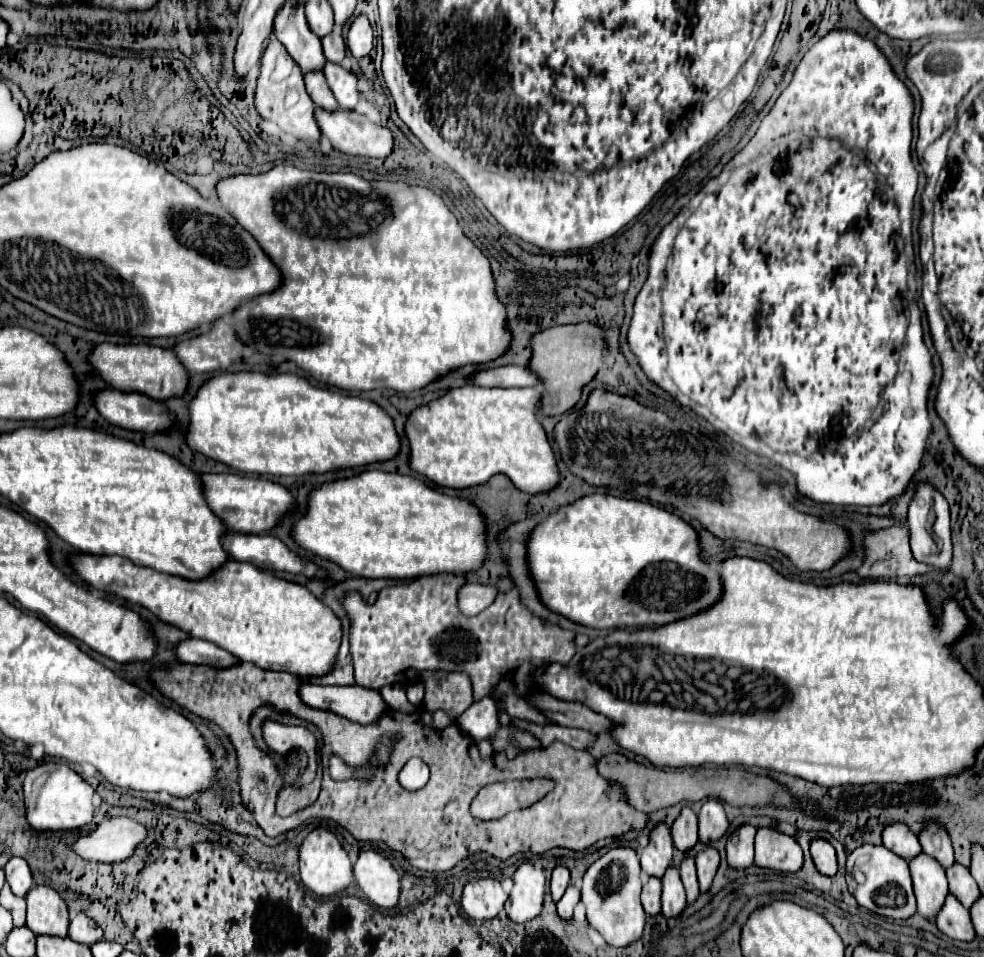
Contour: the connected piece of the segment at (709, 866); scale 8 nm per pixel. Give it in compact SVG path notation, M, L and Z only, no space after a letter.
M706 847L706 851L696 855L696 869L698 869L698 883L700 883L700 893L708 893L712 879L718 871L720 865L720 855L714 847Z

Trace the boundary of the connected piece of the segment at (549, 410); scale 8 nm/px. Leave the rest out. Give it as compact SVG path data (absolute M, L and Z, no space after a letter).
M576 323L576 325L556 325L542 333L536 333L532 339L534 355L530 369L542 377L542 413L544 415L562 415L572 409L582 393L582 387L588 385L608 353L608 343L604 331L596 323Z

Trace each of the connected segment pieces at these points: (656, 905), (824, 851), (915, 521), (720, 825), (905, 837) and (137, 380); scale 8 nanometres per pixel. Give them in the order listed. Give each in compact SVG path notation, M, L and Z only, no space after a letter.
M650 877L644 883L644 889L642 889L642 905L644 905L644 911L648 915L660 915L662 913L660 895L662 895L662 883L660 883L660 879Z
M814 839L812 845L810 845L810 853L812 853L812 859L814 859L816 869L822 875L826 875L826 877L834 877L836 875L836 871L838 871L836 851L834 851L834 847L828 841Z
M918 481L914 485L914 497L908 505L908 529L910 529L910 547L918 561L930 563L940 569L948 569L952 561L952 543L950 543L950 511L948 501L940 497L938 489L928 481Z
M706 801L700 809L698 825L700 825L700 841L704 845L710 845L710 843L718 841L720 837L724 837L730 823L726 819L722 803L720 801Z
M894 823L884 829L884 847L888 847L892 853L900 855L902 859L910 861L922 853L918 837L904 825L904 823Z
M110 343L96 345L90 355L90 363L100 371L104 381L112 385L114 389L124 391L124 393L142 393L156 401L166 401L172 397L186 395L188 383L190 383L188 371L182 367L178 357L174 357L170 349L160 349L160 347L144 345L144 343L140 345L110 345Z

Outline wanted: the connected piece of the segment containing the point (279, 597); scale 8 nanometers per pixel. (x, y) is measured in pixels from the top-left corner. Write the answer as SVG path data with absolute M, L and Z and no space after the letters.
M82 555L74 559L76 573L94 589L104 593L114 593L124 597L126 601L144 605L150 609L158 619L176 625L178 629L186 631L196 639L214 641L218 647L228 649L240 661L254 663L262 669L270 671L288 671L302 679L314 679L328 675L336 665L336 655L342 641L342 621L318 601L304 585L280 579L266 571L256 569L250 563L228 561L220 571L210 575L202 581L188 581L178 575L158 573L148 567L138 567L124 557L96 557L96 555Z

